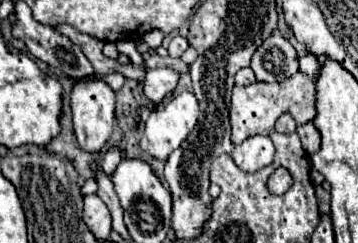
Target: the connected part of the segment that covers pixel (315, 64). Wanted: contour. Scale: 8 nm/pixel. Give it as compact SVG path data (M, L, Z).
M305 51L305 53L299 57L299 67L301 67L301 71L305 71L311 79L315 79L317 73L319 73L319 61L317 61L315 55L311 55L309 51Z

